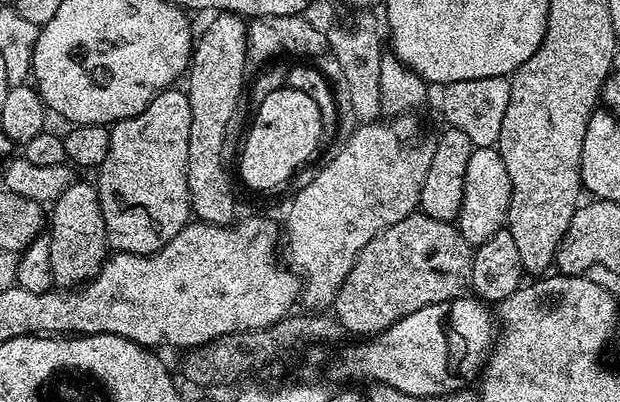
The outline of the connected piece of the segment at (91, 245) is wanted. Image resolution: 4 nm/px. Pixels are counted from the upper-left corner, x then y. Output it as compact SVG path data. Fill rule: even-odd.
M80 179L73 180L72 185L62 191L60 198L51 202L46 236L50 243L50 271L56 269L53 286L79 287L91 281L110 256L99 188L95 184L87 185Z

